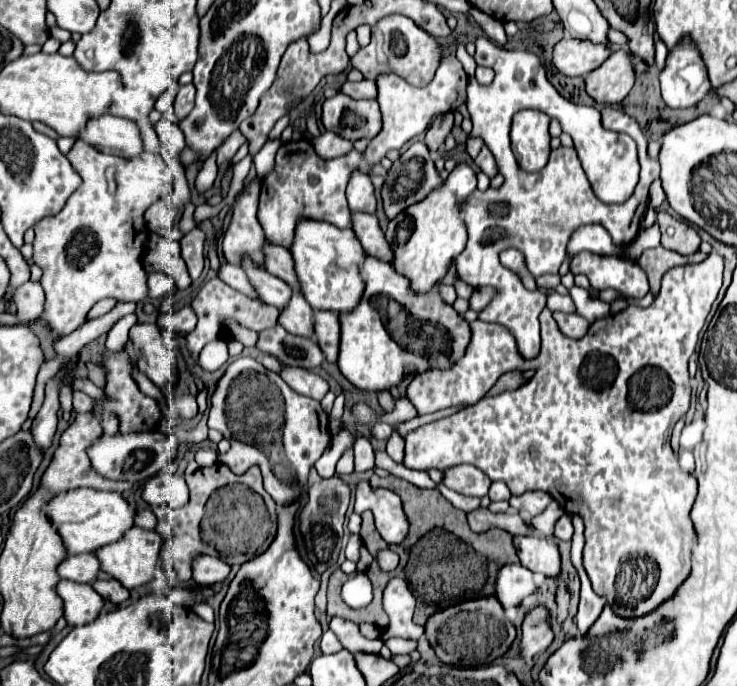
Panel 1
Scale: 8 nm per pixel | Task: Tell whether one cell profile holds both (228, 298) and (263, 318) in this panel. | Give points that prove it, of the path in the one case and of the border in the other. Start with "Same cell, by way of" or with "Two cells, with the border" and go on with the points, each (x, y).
Same cell, by way of (251, 317)

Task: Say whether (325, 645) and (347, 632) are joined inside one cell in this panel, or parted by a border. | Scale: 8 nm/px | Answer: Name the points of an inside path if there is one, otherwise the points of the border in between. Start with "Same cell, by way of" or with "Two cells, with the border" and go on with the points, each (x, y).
Two cells, with the border (328, 630), (334, 632), (334, 635), (338, 637), (343, 648)

